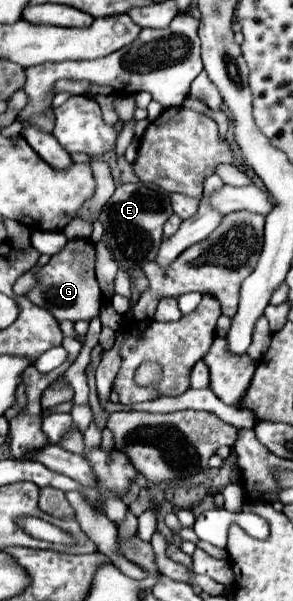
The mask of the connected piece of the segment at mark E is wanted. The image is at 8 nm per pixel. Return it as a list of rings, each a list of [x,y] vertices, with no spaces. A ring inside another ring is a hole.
[[[136,182],[136,184],[120,184],[116,188],[112,198],[102,208],[100,220],[104,224],[108,238],[106,246],[122,270],[136,270],[154,260],[162,240],[162,226],[170,214],[172,208],[168,194],[154,184]]]

